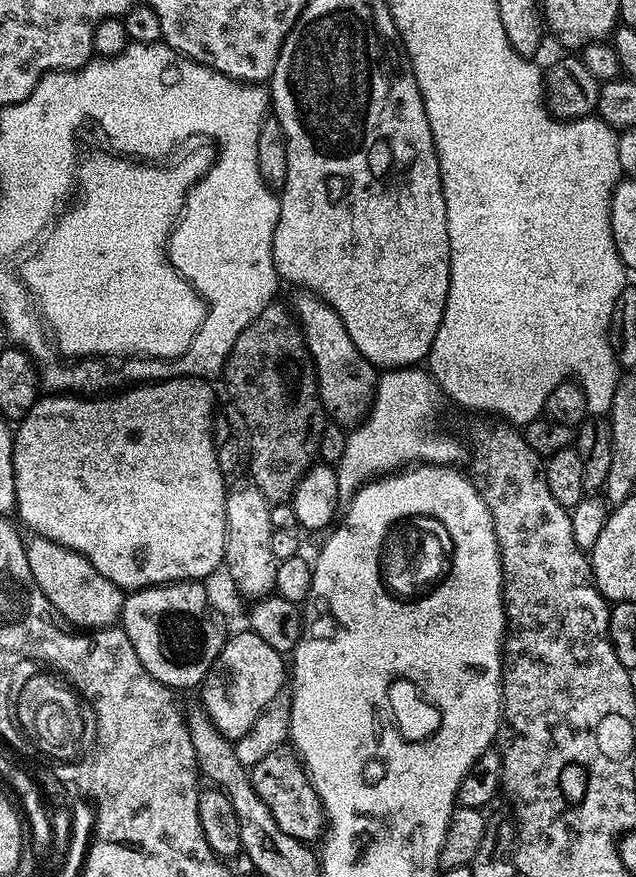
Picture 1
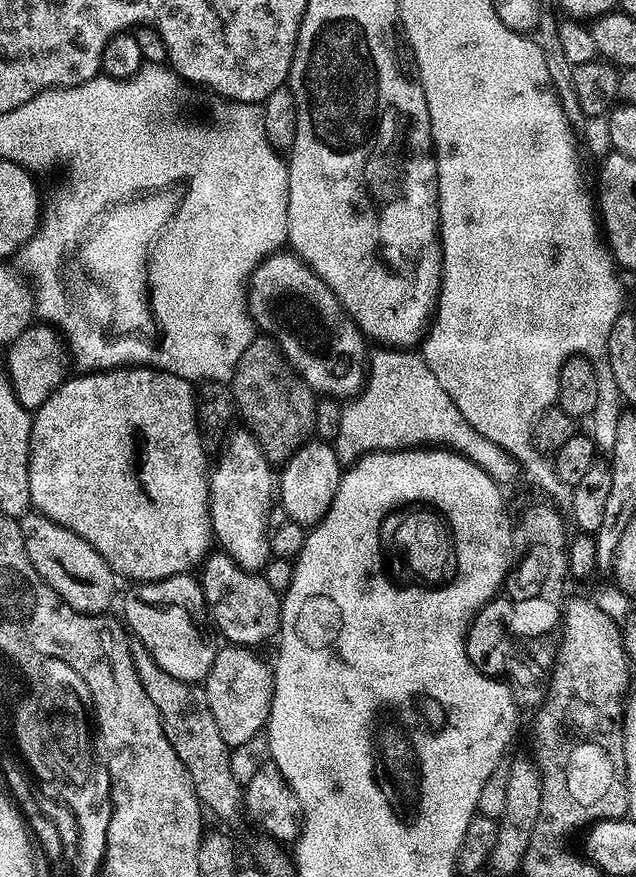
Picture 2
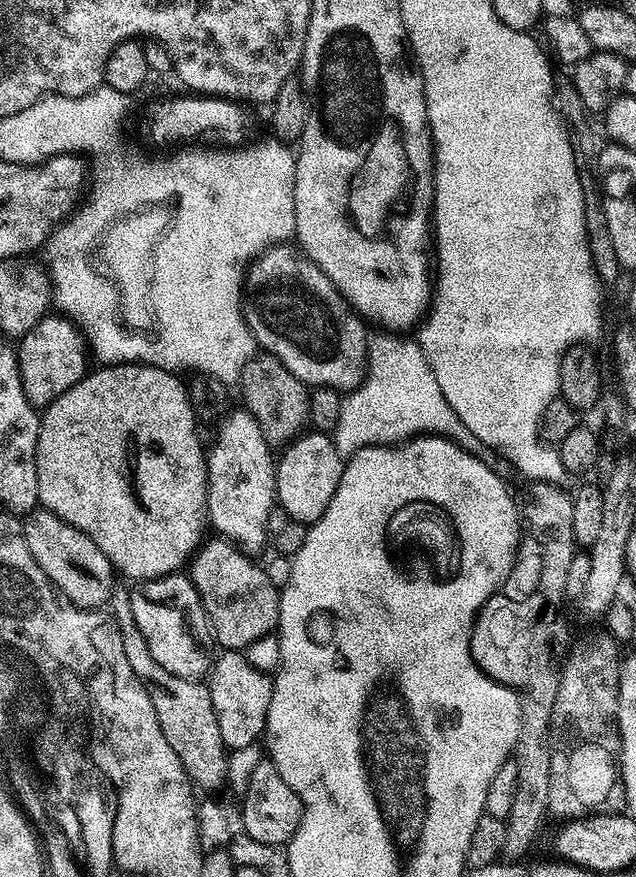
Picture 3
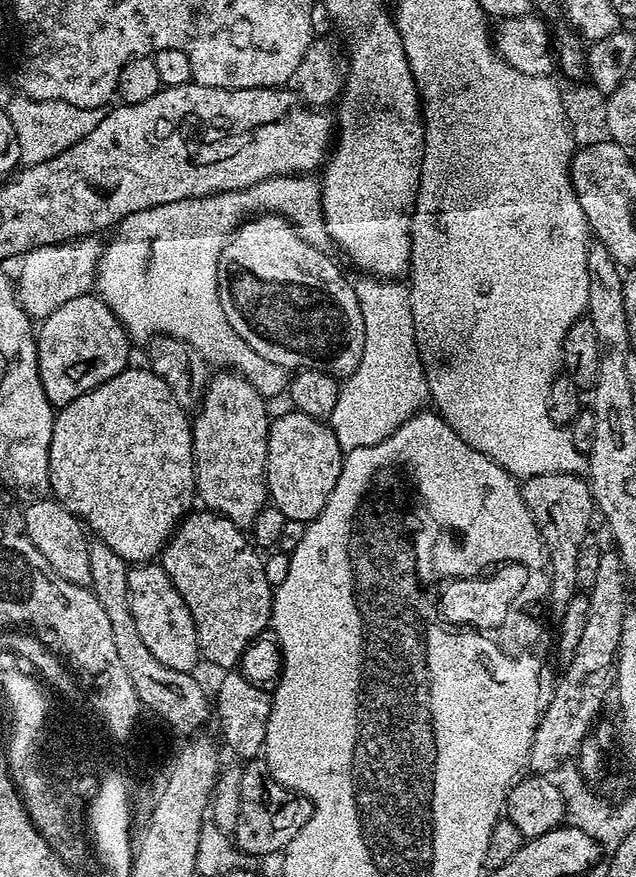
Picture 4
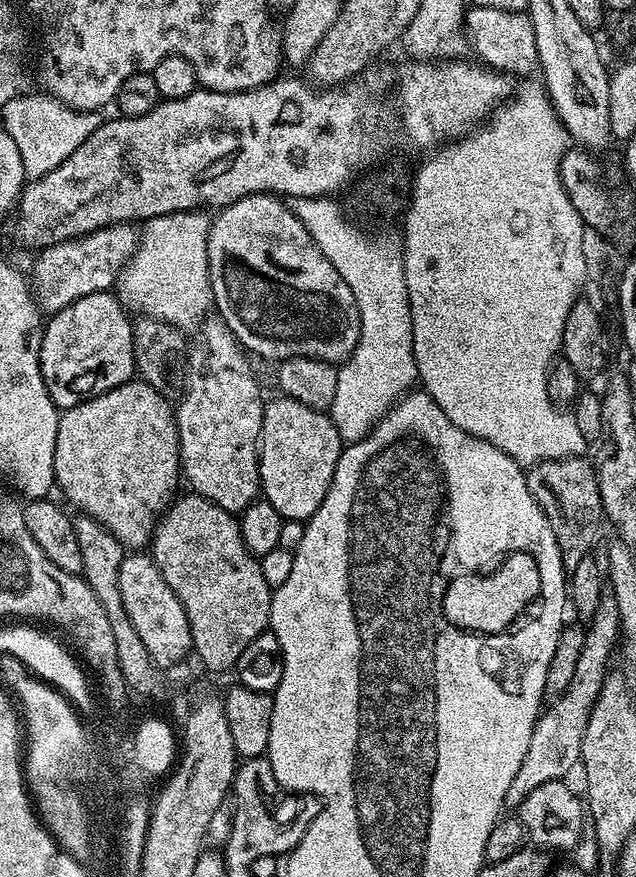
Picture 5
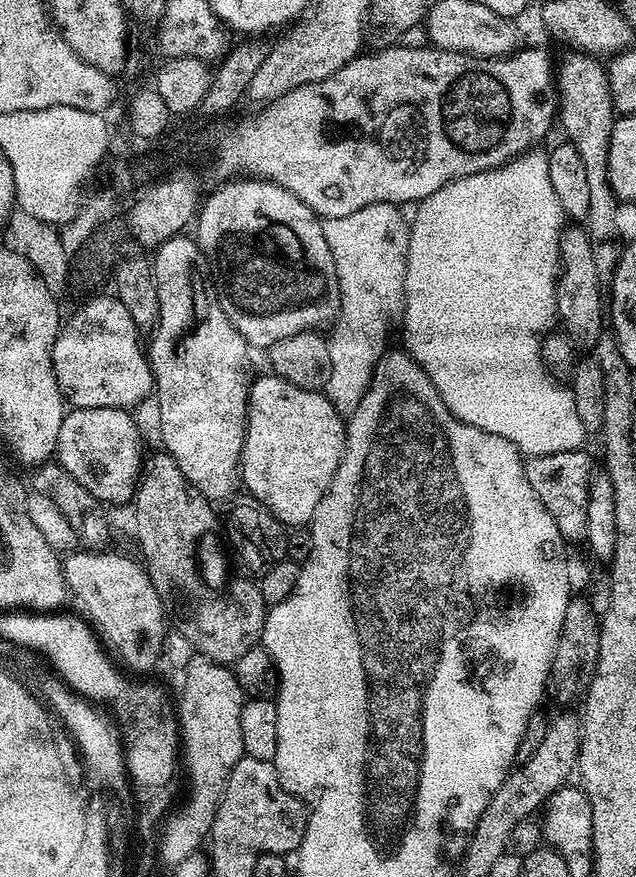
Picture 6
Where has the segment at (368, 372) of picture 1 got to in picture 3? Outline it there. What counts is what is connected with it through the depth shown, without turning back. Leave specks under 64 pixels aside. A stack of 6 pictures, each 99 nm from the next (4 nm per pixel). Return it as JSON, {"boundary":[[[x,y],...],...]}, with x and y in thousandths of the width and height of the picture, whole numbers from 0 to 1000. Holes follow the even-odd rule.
{"boundary":[[[453,281],[429,282],[388,307],[381,319],[384,367],[395,373],[407,396],[420,405],[442,410],[450,422],[476,438],[530,445],[557,444],[572,434],[582,379],[572,375],[575,369],[566,357],[522,325],[520,317],[492,296],[465,287],[458,287]]]}

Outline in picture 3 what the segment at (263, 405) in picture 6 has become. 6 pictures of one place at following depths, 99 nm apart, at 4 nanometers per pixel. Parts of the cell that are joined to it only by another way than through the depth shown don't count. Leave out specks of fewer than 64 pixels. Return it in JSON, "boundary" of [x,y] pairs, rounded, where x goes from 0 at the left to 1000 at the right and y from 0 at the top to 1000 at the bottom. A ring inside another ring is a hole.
{"boundary":[[[495,490],[480,491],[476,495],[467,497],[458,506],[451,507],[451,510],[448,510],[445,514],[439,517],[437,528],[434,529],[434,568],[439,578],[450,582],[450,586],[453,587],[454,593],[465,593],[470,595],[470,597],[481,597],[486,600],[495,597],[497,594],[503,593],[506,591],[506,586],[513,586],[513,577],[519,577],[519,568],[525,568],[525,559],[531,559],[535,546],[541,539],[541,531],[542,526],[538,523],[533,513],[528,511],[527,501],[524,501],[520,496],[511,495],[508,493],[500,493]]]}

